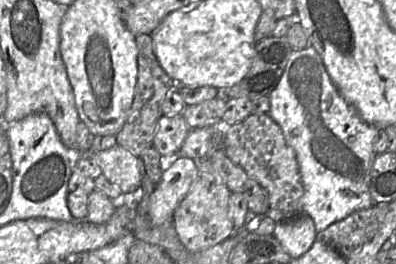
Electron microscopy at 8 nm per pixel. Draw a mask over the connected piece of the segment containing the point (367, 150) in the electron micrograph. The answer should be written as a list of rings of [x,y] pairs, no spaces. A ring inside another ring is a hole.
[[[314,47],[291,51],[281,79],[269,94],[269,99],[268,115],[280,126],[286,142],[296,155],[303,185],[301,211],[313,219],[316,231],[321,232],[355,211],[373,206],[370,174],[377,155],[373,140],[379,129],[363,120],[338,91]]]

